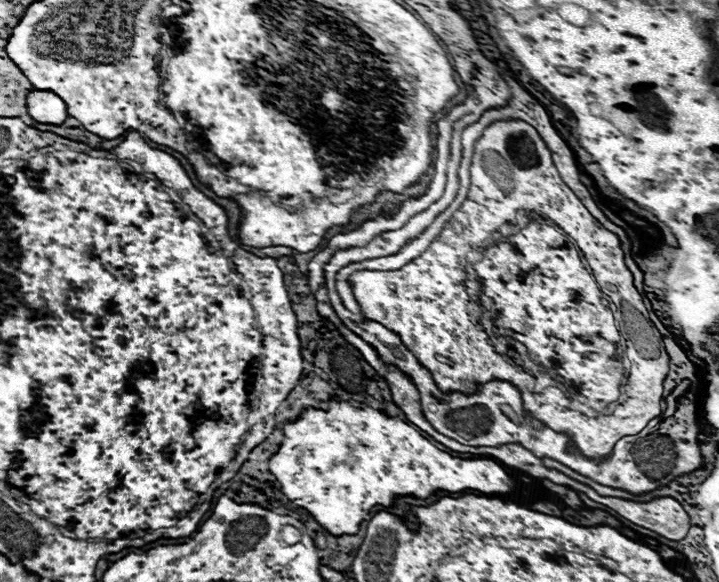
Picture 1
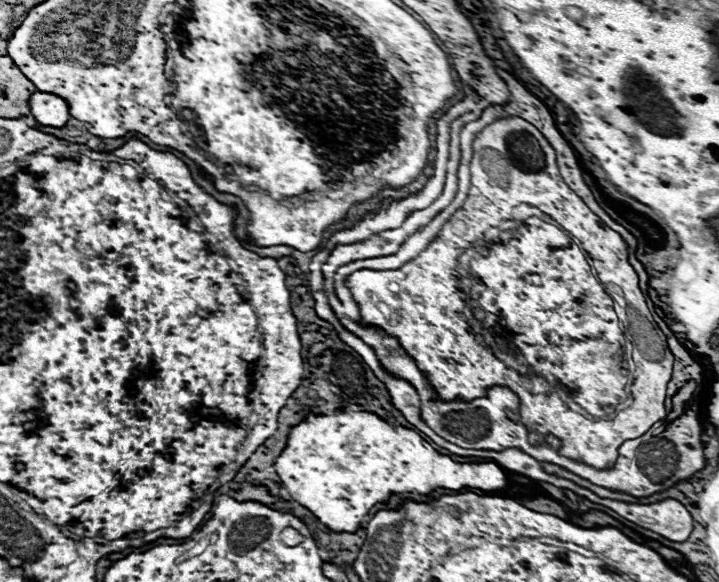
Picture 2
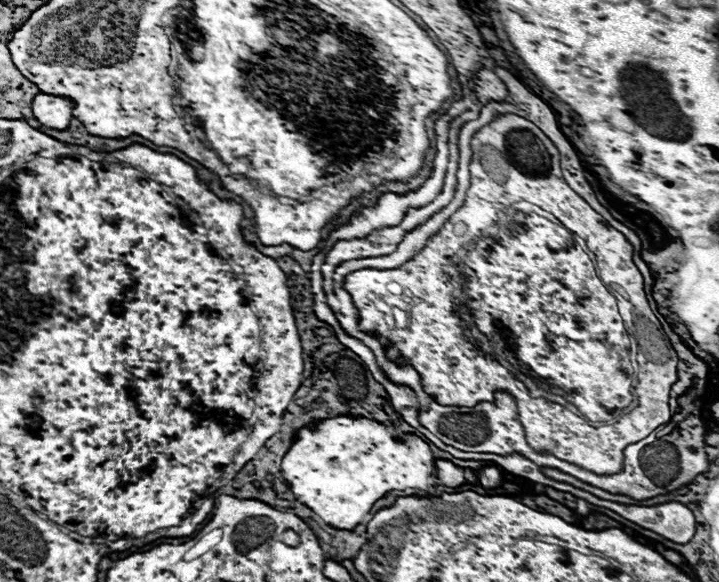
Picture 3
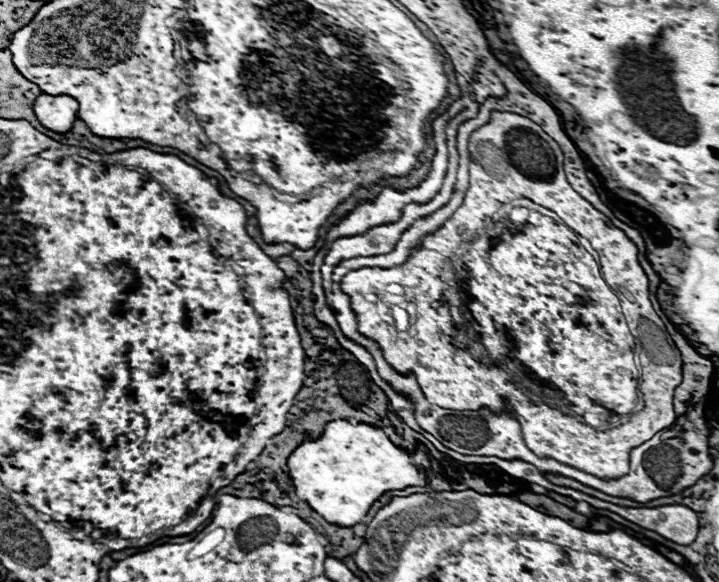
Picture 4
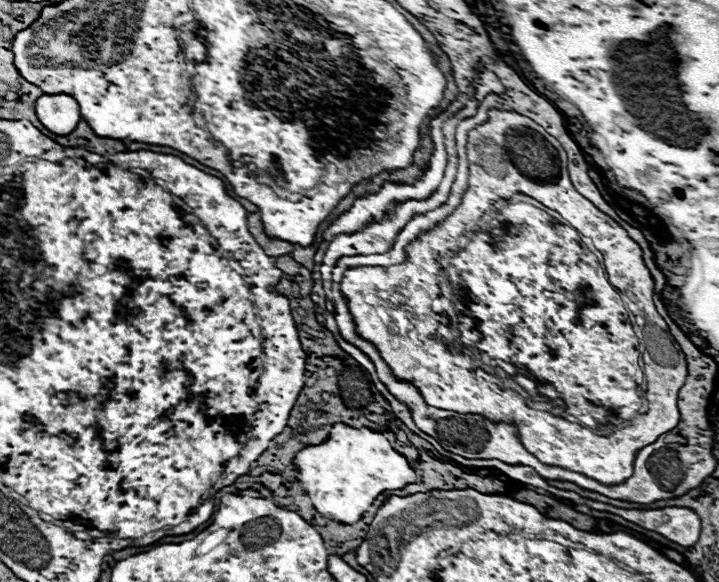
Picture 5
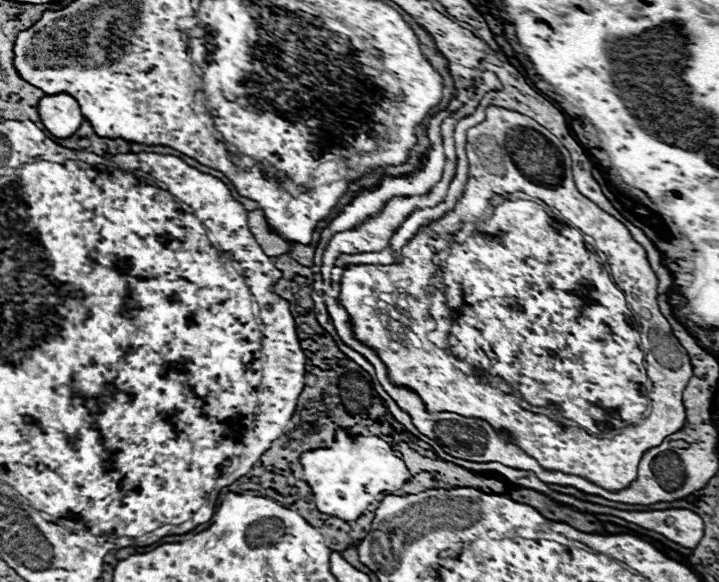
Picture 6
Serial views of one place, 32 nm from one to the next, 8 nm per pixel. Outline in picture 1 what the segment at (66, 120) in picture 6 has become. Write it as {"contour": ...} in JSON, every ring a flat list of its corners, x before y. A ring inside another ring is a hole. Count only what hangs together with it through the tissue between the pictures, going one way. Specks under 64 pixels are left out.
{"contour":[[32,90,26,96,28,114,42,124,62,124,68,118,66,102,50,90]]}

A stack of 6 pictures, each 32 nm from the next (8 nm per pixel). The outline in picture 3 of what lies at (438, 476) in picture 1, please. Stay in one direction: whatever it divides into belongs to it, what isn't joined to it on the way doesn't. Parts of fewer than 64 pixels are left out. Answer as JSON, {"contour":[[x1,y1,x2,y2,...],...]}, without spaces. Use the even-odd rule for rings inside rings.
{"contour":[[336,416,322,420,314,428,300,428,280,462,280,474,296,500,336,530,354,530,372,504,394,488,400,488,400,492,408,488,426,492,436,484,448,488,458,488,460,484,502,486,502,472,494,464,482,468,456,466,448,458,436,458,430,446,416,434,402,432,394,436,388,426,366,416]]}

